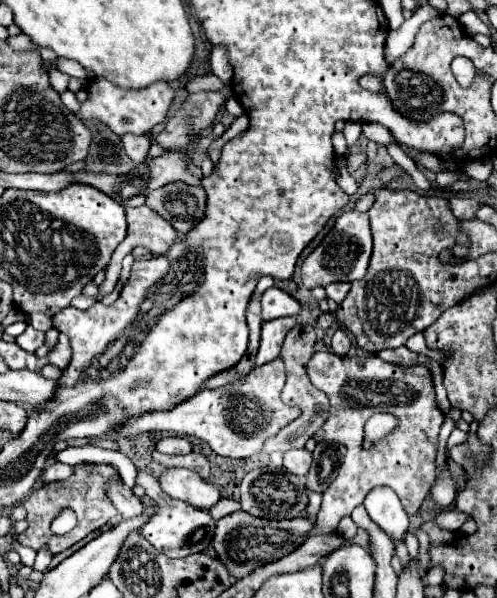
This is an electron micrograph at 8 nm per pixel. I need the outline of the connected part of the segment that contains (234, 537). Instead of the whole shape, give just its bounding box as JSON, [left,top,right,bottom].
[213,511,313,579]

